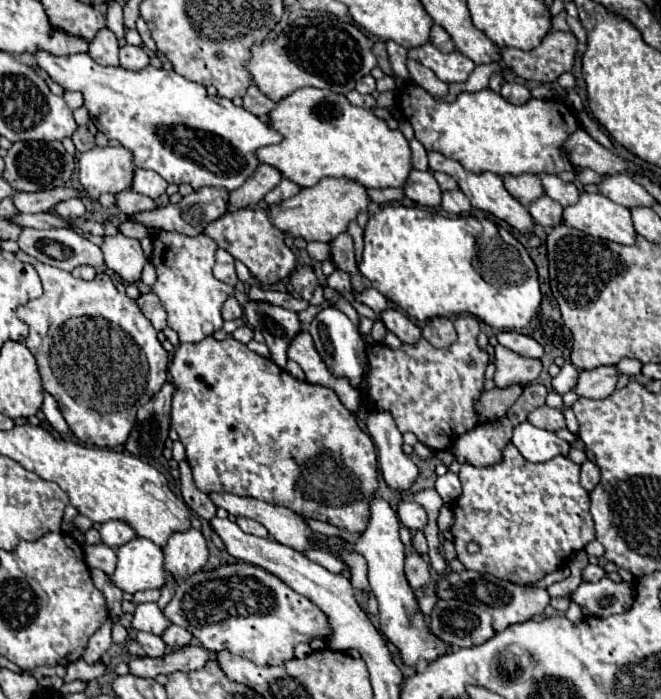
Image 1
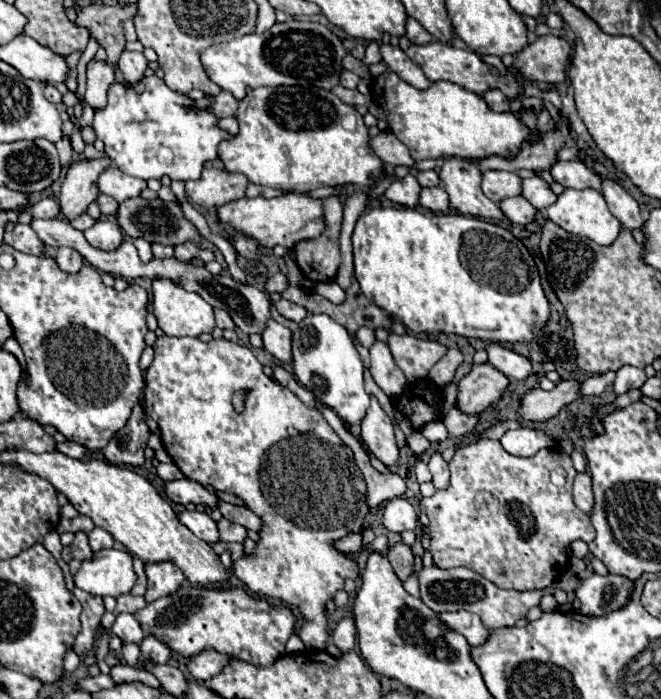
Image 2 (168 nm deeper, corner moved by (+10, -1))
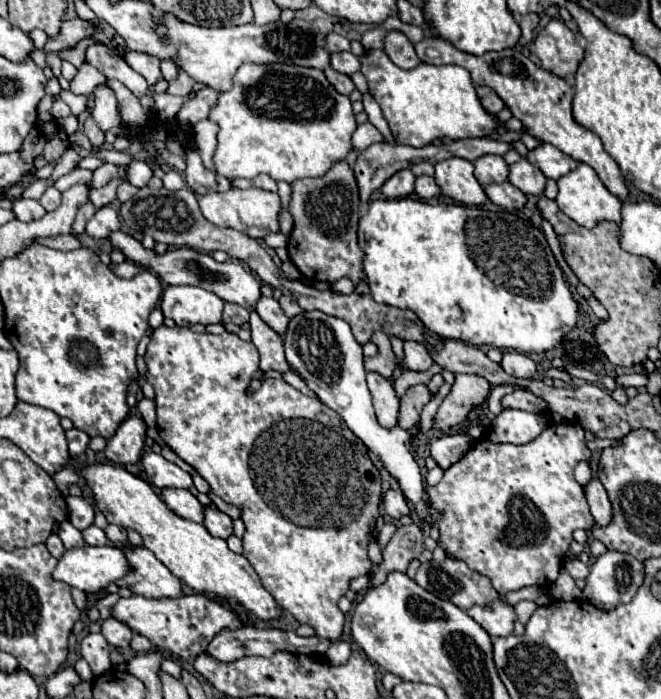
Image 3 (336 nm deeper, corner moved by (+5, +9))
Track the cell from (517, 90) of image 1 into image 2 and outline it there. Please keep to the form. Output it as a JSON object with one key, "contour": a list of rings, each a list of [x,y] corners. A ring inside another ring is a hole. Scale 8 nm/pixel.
{"contour":[[[492,88],[492,90],[484,92],[484,100],[486,100],[486,104],[488,104],[494,112],[506,112],[506,110],[510,108],[508,96],[504,96],[498,88]]]}

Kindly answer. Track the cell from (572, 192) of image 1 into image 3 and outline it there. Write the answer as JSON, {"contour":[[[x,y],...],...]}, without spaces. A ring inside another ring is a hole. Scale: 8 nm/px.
{"contour":[[[525,158],[509,166],[509,178],[507,178],[515,188],[519,188],[523,194],[535,194],[541,196],[547,178],[537,170],[533,164],[529,164]]]}

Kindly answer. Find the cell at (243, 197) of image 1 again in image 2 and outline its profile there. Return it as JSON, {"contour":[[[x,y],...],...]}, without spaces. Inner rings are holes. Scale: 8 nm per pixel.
{"contour":[[[210,168],[202,172],[200,180],[186,182],[186,194],[194,204],[204,208],[220,208],[220,204],[244,198],[248,184],[250,180],[246,176]]]}

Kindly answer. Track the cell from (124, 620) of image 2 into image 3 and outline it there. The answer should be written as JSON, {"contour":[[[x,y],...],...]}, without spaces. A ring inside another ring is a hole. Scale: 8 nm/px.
{"contour":[[[107,618],[107,620],[103,622],[101,634],[103,634],[105,640],[107,640],[111,646],[115,646],[115,648],[125,648],[125,646],[129,646],[131,636],[133,636],[133,632],[131,632],[125,624],[121,624],[119,620],[115,620],[115,618]]]}

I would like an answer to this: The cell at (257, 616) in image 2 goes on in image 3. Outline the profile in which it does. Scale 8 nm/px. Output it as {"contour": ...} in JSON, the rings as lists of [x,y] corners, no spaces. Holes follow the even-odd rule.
{"contour":[[[203,594],[179,596],[179,598],[163,598],[163,600],[149,600],[143,596],[129,596],[119,598],[117,604],[111,608],[111,616],[119,622],[125,622],[135,634],[141,634],[151,640],[153,646],[161,650],[169,650],[173,656],[181,660],[197,658],[205,652],[205,646],[213,640],[217,632],[223,628],[241,628],[241,620],[229,608],[209,600]]]}

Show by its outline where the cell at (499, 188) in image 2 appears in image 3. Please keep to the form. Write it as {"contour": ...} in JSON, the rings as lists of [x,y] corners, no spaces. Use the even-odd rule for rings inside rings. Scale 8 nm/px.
{"contour":[[[485,154],[473,162],[475,166],[475,178],[481,182],[481,186],[487,184],[501,184],[507,180],[509,166],[501,156],[495,154]]]}

